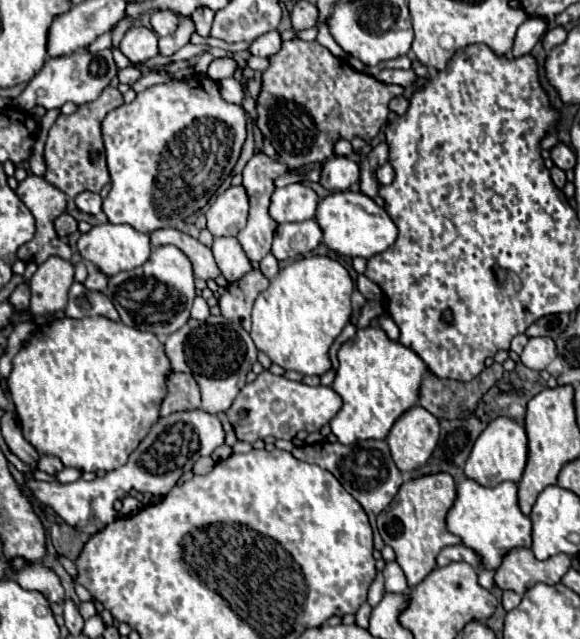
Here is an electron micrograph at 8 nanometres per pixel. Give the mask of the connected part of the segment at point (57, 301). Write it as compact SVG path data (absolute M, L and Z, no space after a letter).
M62 257L46 259L28 283L32 289L32 301L28 307L30 313L46 315L64 309L72 281L74 281L74 267L70 261Z

